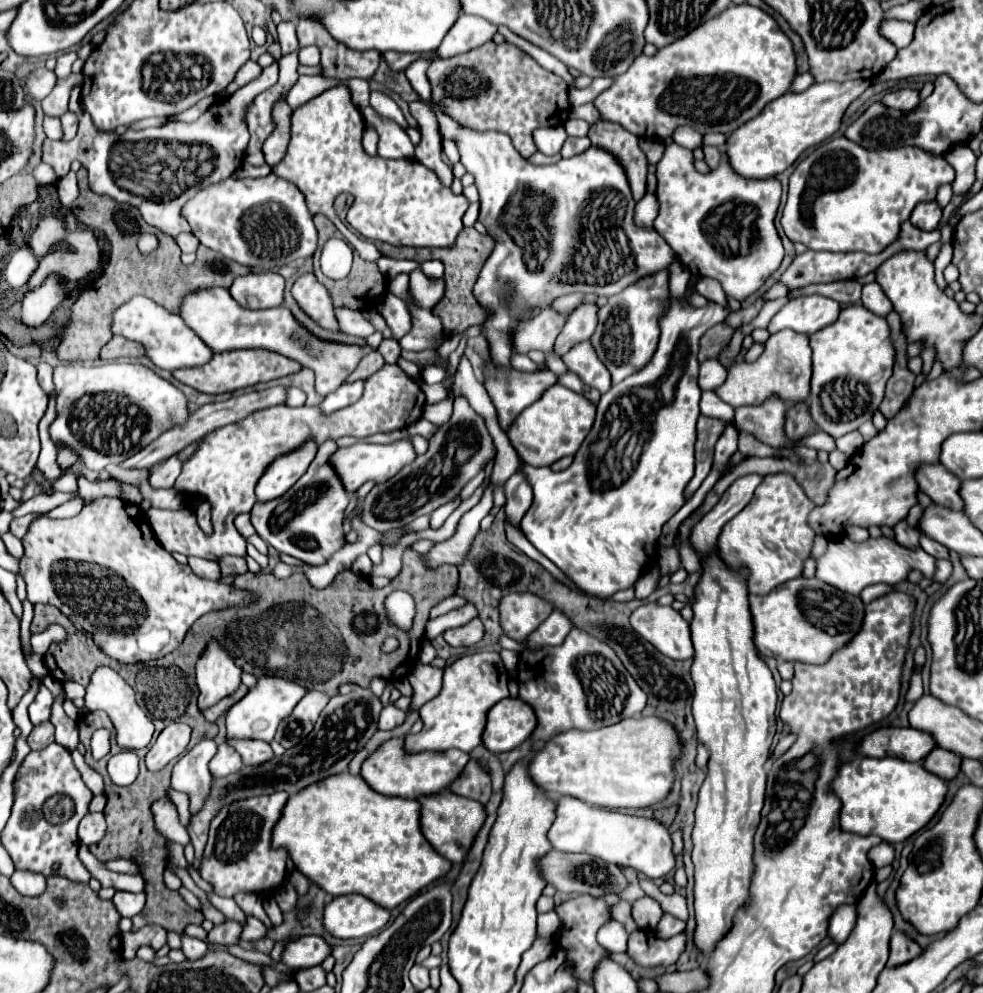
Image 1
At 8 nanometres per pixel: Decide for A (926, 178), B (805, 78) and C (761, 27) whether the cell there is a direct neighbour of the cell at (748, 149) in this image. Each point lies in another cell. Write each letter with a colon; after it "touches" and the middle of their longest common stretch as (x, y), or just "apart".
A: touches (824, 141)
B: touches (803, 90)
C: touches (759, 113)

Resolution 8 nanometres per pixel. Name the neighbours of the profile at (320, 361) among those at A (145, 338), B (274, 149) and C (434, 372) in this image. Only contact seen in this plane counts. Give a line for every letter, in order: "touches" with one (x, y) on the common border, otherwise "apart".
A: touches (196, 333)
B: apart
C: apart

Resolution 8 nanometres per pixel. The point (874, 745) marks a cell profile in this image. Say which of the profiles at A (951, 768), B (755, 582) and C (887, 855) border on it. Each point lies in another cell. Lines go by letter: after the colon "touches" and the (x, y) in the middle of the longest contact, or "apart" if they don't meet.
A: touches (928, 753)
B: apart
C: apart

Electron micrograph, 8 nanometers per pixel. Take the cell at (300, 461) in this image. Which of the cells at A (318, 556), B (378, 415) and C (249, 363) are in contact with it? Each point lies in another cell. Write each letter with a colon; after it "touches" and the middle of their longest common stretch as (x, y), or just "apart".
A: touches (293, 484)
B: touches (276, 459)
C: apart

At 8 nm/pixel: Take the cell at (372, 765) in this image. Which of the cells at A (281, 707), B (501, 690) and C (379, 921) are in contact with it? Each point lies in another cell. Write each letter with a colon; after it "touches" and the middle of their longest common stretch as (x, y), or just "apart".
A: apart
B: touches (431, 750)
C: apart

